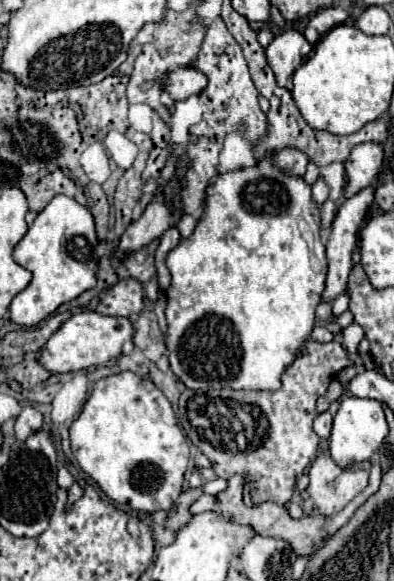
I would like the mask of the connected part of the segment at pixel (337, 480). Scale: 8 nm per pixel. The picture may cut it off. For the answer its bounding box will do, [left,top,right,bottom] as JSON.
[307,454,371,518]

